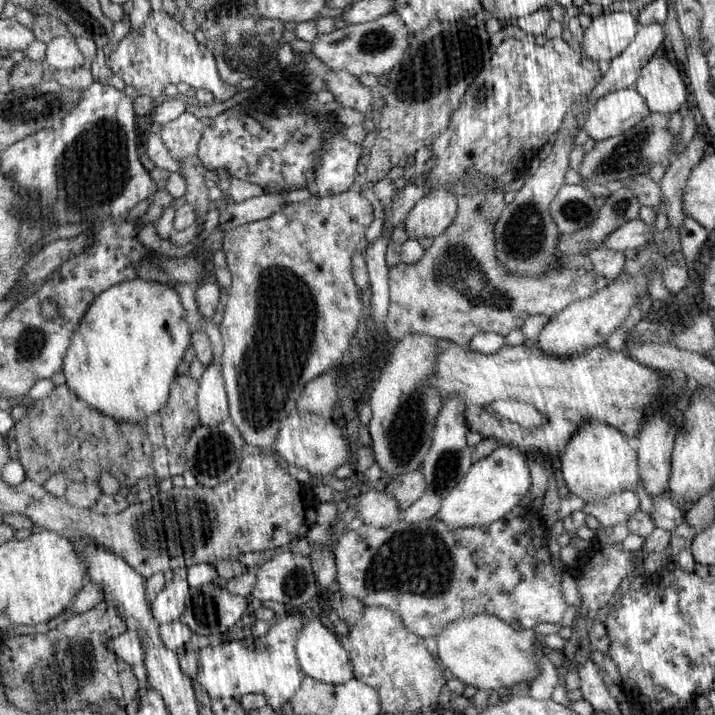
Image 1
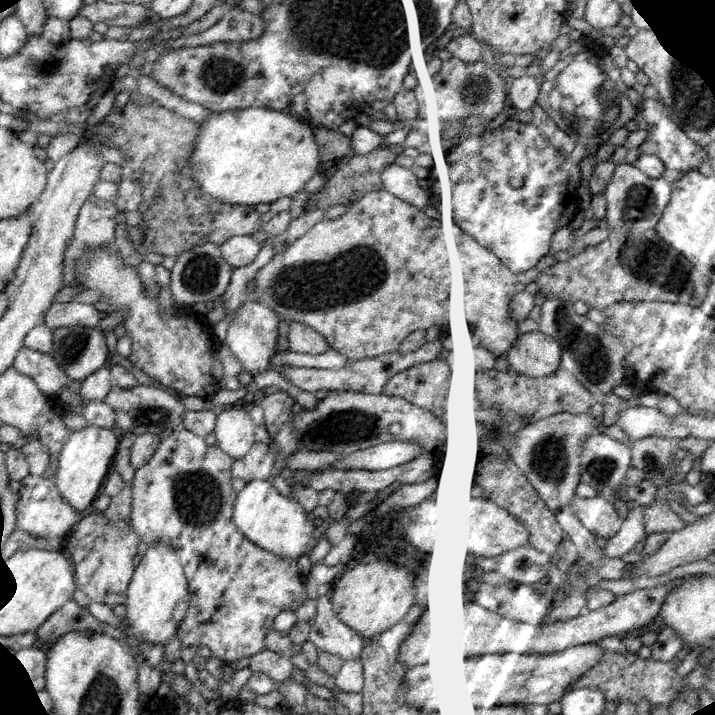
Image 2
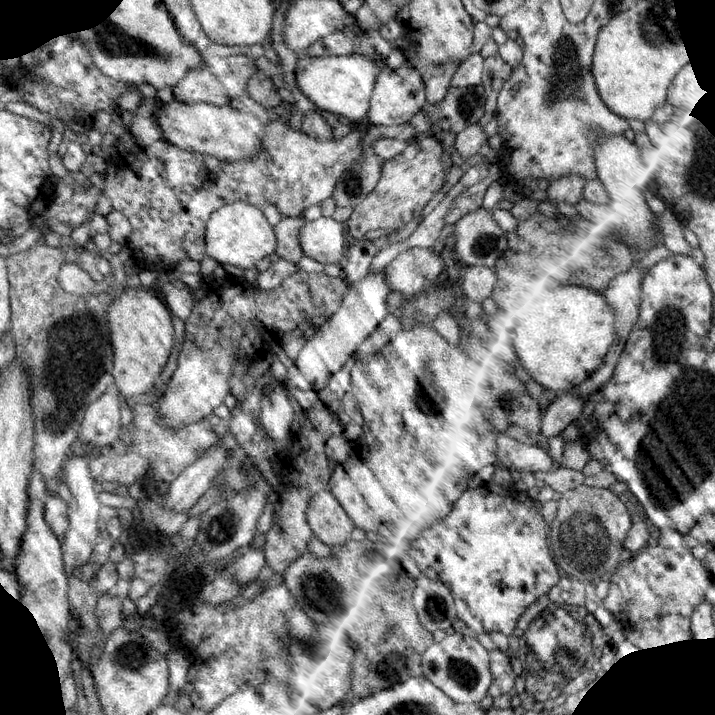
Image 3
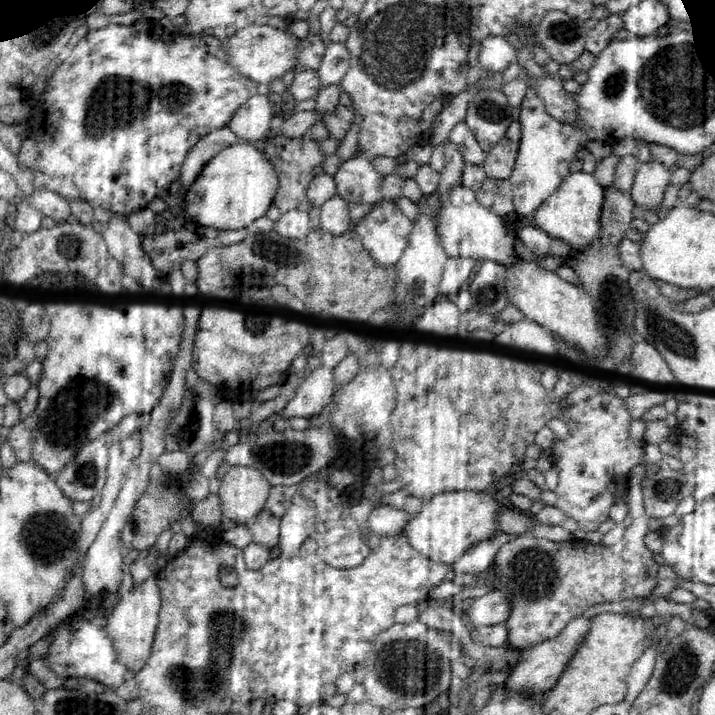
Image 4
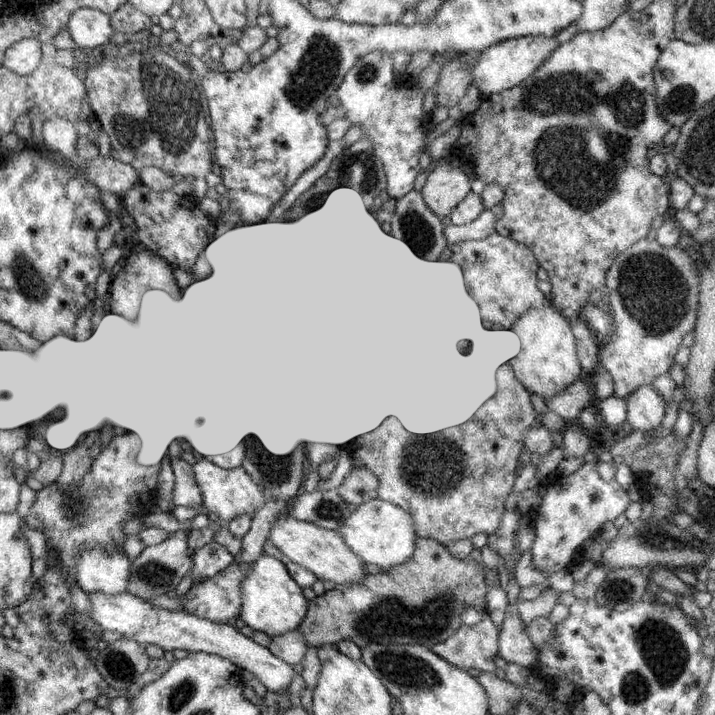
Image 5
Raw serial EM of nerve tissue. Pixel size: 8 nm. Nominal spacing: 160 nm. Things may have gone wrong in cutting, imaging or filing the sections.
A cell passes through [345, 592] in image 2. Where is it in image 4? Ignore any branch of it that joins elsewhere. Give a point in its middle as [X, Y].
[449, 523]

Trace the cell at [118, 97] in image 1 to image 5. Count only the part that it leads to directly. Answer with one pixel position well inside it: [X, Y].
[24, 249]

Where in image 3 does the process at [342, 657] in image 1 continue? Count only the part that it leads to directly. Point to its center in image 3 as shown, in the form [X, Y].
[341, 84]

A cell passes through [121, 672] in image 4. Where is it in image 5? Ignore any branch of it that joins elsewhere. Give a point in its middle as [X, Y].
[267, 132]

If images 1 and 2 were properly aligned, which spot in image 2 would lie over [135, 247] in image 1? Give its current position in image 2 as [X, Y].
[334, 114]

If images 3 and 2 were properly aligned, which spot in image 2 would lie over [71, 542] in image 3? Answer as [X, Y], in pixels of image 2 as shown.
[624, 577]

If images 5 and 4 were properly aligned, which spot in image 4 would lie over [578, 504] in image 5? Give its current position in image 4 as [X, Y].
[573, 494]

